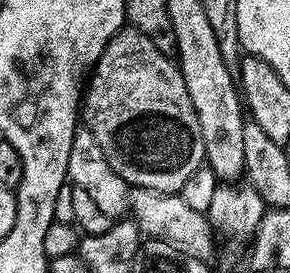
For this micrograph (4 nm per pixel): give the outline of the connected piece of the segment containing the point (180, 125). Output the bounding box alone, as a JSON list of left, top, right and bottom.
[82,27,205,193]

